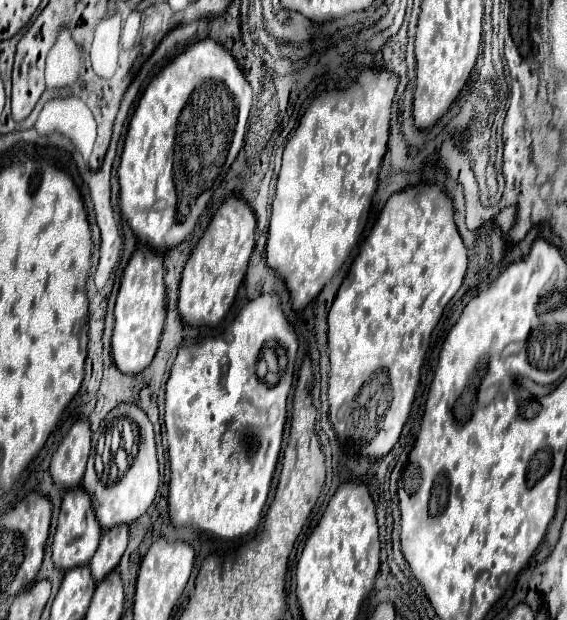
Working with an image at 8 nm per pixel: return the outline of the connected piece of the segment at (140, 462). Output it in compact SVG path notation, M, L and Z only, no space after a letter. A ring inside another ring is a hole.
M129 404L129 416L139 428L139 454L135 456L135 460L131 462L123 478L119 478L115 484L103 484L95 476L91 476L89 470L83 476L83 488L89 492L95 516L103 528L135 522L151 506L159 488L159 464L157 464L157 452L155 452L155 440L153 440L153 426L149 418L145 416L145 412L137 408L135 404Z

